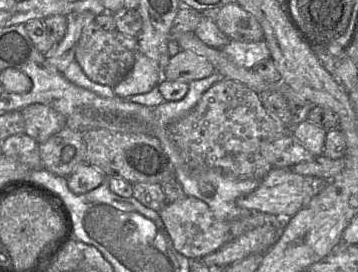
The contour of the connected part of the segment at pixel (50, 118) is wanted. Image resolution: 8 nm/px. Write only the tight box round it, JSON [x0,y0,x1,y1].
[20,104,67,144]

